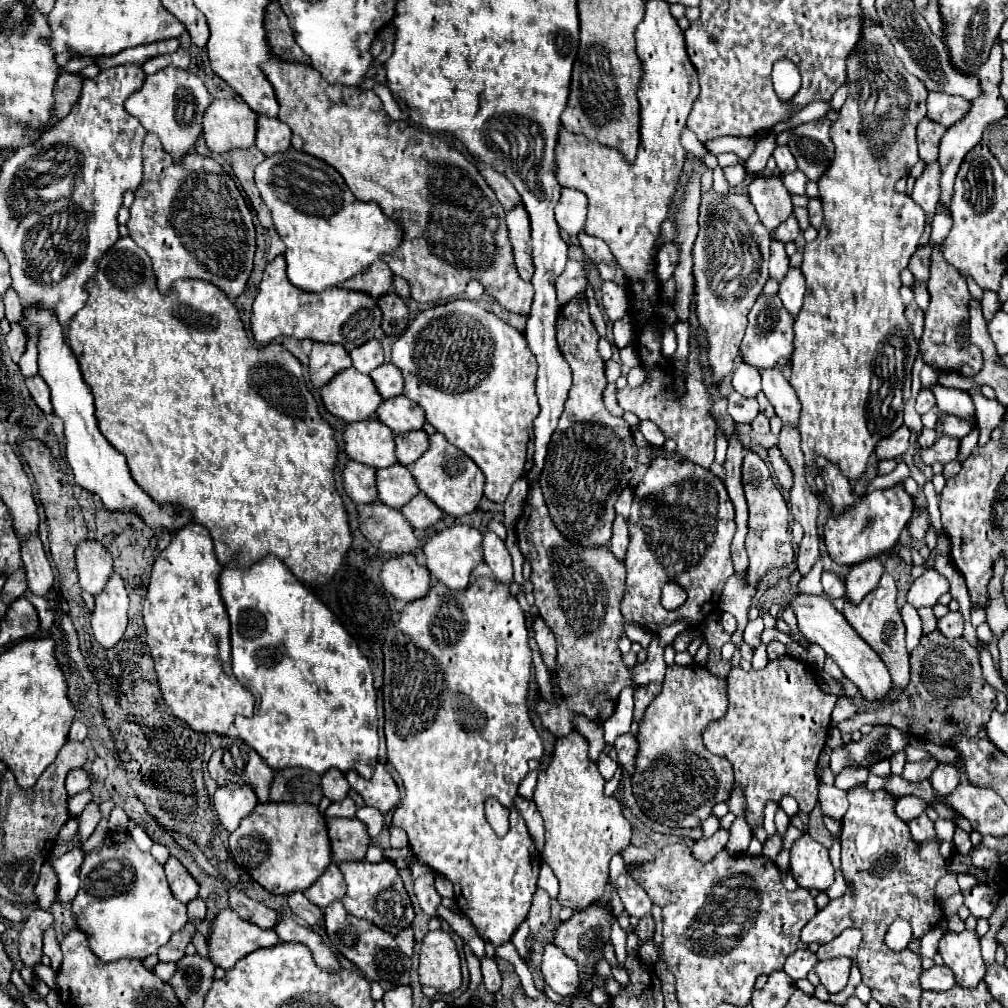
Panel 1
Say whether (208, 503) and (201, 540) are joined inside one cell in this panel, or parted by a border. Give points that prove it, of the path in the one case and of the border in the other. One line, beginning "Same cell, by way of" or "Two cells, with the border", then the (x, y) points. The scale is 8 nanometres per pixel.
Two cells, with the border (191, 523), (204, 525), (211, 532), (211, 537), (214, 539), (217, 561), (223, 567)

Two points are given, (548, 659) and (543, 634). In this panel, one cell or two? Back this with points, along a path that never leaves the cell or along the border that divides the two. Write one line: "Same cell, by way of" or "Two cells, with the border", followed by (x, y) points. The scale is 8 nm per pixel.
Same cell, by way of (544, 647)

